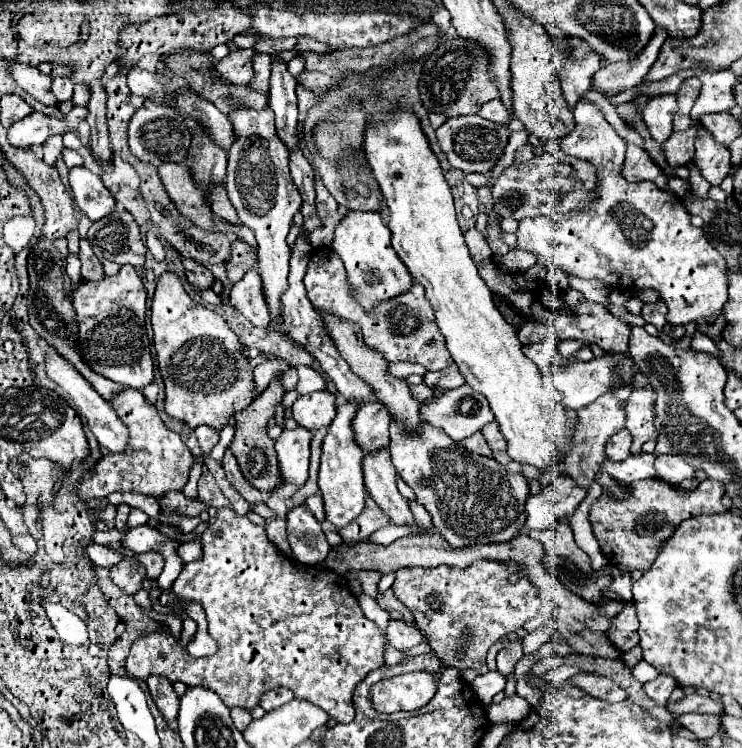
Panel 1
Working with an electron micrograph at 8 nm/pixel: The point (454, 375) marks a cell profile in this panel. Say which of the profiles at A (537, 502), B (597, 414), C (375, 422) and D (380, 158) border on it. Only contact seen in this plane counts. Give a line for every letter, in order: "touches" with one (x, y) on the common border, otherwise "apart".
A: apart
B: apart
C: apart
D: touches (460, 371)

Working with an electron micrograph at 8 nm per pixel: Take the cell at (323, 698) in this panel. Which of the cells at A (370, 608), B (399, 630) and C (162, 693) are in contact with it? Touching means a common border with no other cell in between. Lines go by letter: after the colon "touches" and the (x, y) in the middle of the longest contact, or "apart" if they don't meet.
A: touches (367, 616)
B: touches (386, 637)
C: touches (160, 675)

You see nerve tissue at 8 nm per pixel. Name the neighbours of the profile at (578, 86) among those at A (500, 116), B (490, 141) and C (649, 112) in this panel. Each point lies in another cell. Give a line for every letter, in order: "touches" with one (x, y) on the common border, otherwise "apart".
A: apart
B: apart
C: apart

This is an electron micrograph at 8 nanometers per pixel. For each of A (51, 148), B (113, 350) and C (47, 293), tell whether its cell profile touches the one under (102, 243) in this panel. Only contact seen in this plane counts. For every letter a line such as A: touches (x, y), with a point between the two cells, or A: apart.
A: apart
B: touches (131, 265)
C: apart

